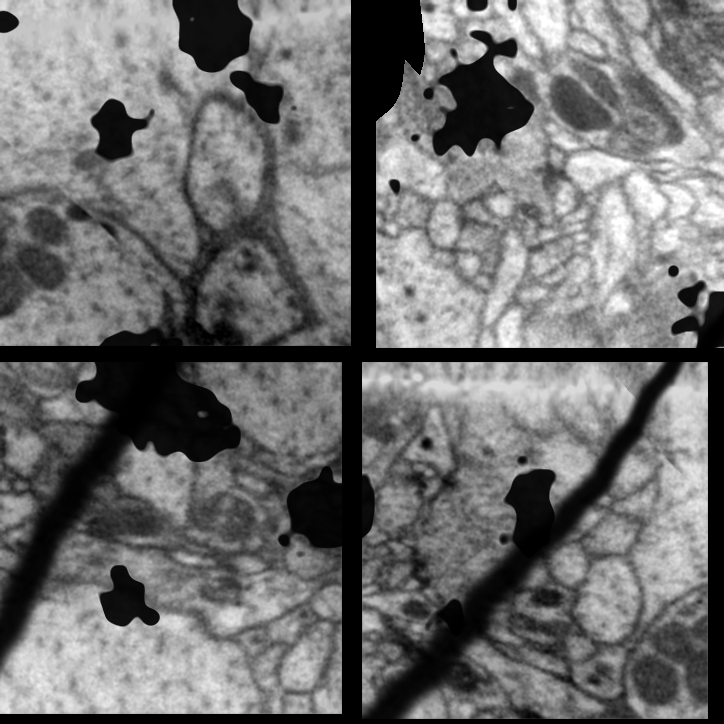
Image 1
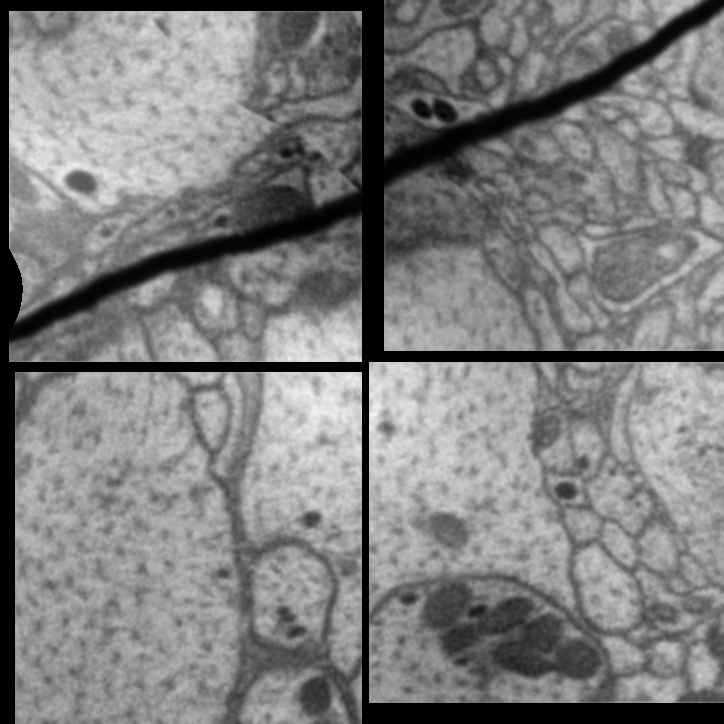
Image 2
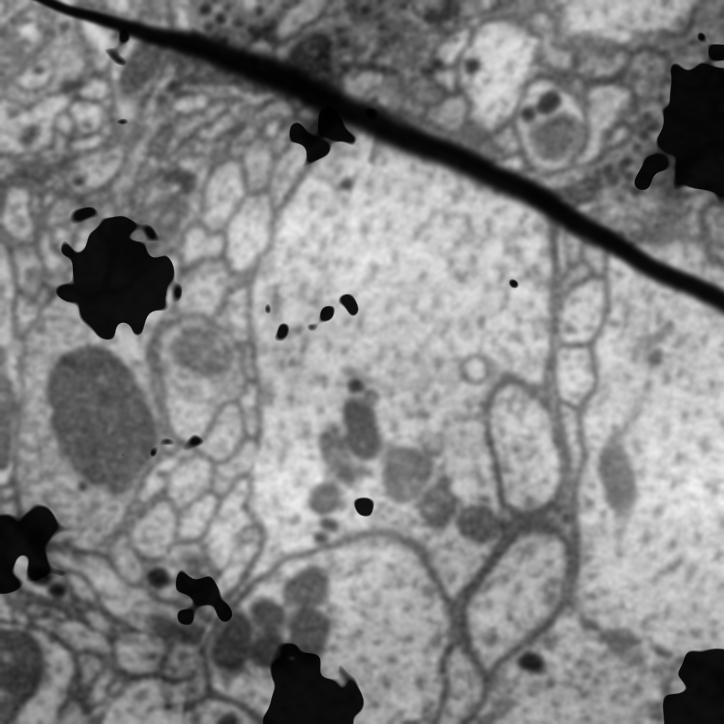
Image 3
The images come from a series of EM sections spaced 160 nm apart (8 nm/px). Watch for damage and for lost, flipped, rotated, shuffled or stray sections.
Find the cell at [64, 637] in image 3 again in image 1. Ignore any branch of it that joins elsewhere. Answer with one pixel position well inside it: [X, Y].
[552, 698]

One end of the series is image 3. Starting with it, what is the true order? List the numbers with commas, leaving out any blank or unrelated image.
3, 1, 2

